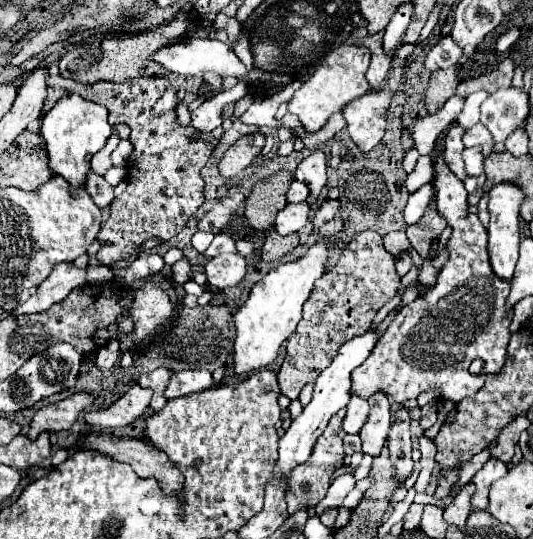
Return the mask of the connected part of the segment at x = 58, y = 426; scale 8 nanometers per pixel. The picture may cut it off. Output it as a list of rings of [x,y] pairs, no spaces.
[[[77,392],[61,402],[49,404],[45,408],[39,408],[33,416],[31,422],[31,430],[29,430],[29,438],[35,440],[37,434],[41,432],[57,432],[57,430],[69,430],[73,426],[73,422],[77,420],[79,412],[89,408],[93,404],[93,394],[89,392]]]

